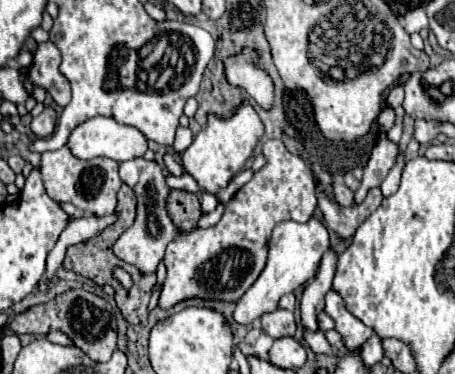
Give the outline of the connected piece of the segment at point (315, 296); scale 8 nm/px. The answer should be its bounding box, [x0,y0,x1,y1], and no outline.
[300,248,338,330]

